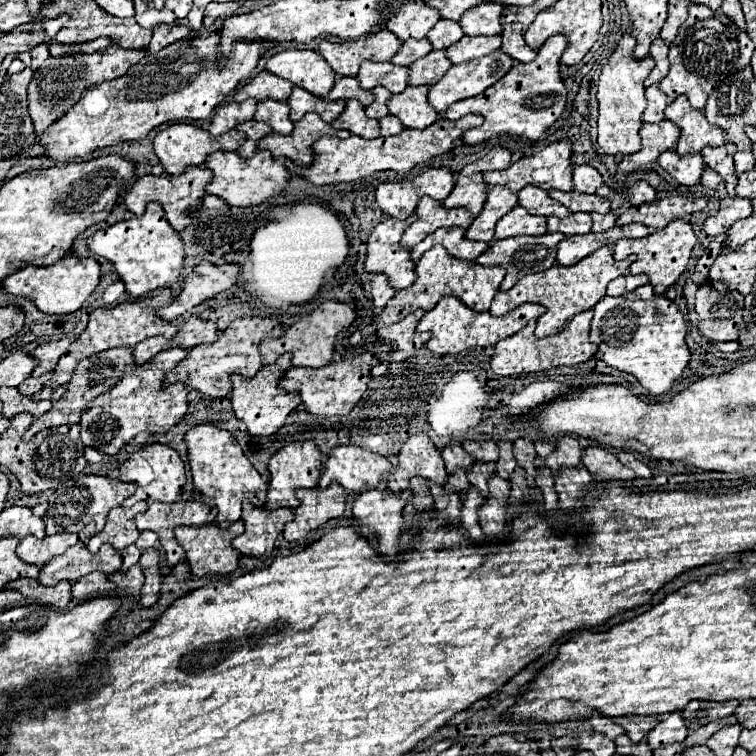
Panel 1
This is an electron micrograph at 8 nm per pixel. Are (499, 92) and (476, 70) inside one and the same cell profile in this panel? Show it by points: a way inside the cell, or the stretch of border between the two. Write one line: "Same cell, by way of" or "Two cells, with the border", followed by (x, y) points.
Two cells, with the border (466, 99), (486, 92), (487, 88), (493, 86), (495, 82), (502, 80), (503, 76), (506, 76), (507, 72), (510, 72), (513, 67)

